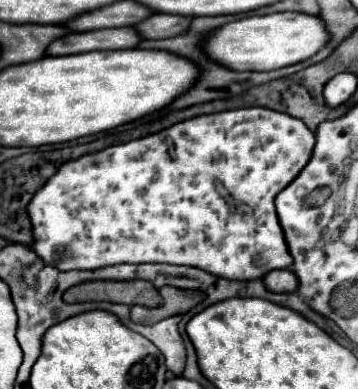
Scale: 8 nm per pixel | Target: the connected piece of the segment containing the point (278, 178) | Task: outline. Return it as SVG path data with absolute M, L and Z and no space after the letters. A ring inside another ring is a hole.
M243 107L211 113L211 115L199 115L187 119L187 121L175 123L173 127L163 129L155 135L147 135L147 137L141 137L141 139L135 139L135 141L129 141L123 145L113 145L103 151L83 155L75 161L62 163L57 170L57 175L53 175L53 179L49 179L49 183L45 183L43 191L37 191L37 195L33 197L33 203L29 203L29 217L33 219L33 235L35 235L33 249L41 255L41 259L45 259L45 263L53 263L53 267L57 267L61 271L97 269L97 267L117 265L117 263L171 263L171 265L191 265L191 267L199 267L207 273L225 277L225 279L243 281L243 279L263 277L271 269L285 269L293 261L287 251L287 243L285 243L283 229L279 225L273 201L275 201L275 195L279 191L283 191L299 175L299 171L307 165L311 151L313 151L313 145L315 145L315 135L313 135L313 131L309 131L309 127L305 123L301 123L301 119L263 107ZM163 143L173 143L173 147L167 147L167 151L161 151L157 145L163 145ZM149 147L155 147L159 153L165 153L171 159L171 163L161 165L161 163L149 161L147 159Z

